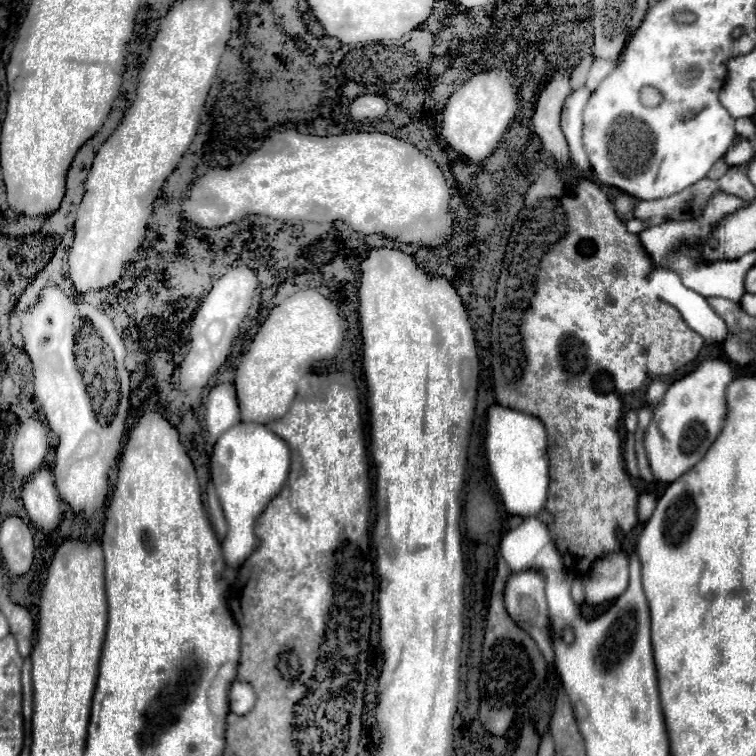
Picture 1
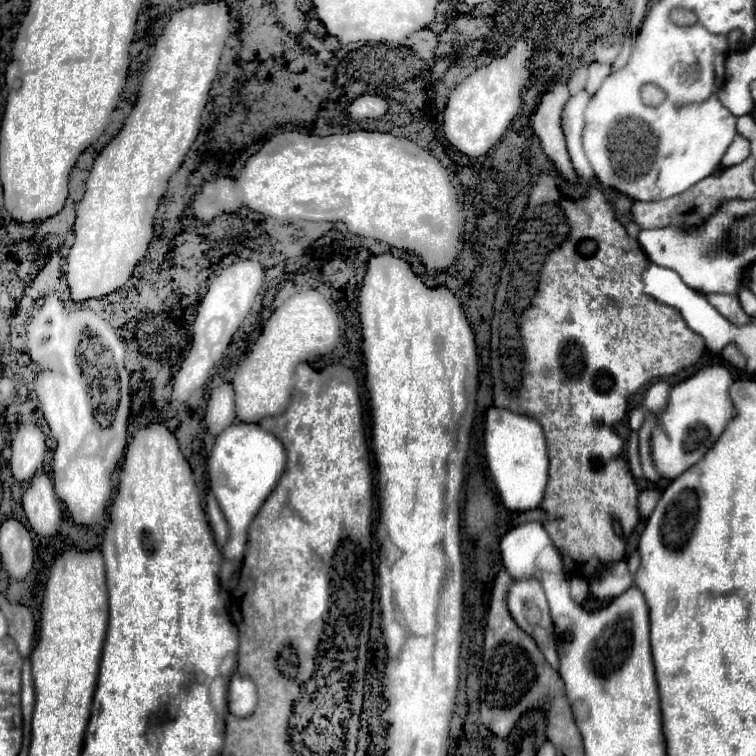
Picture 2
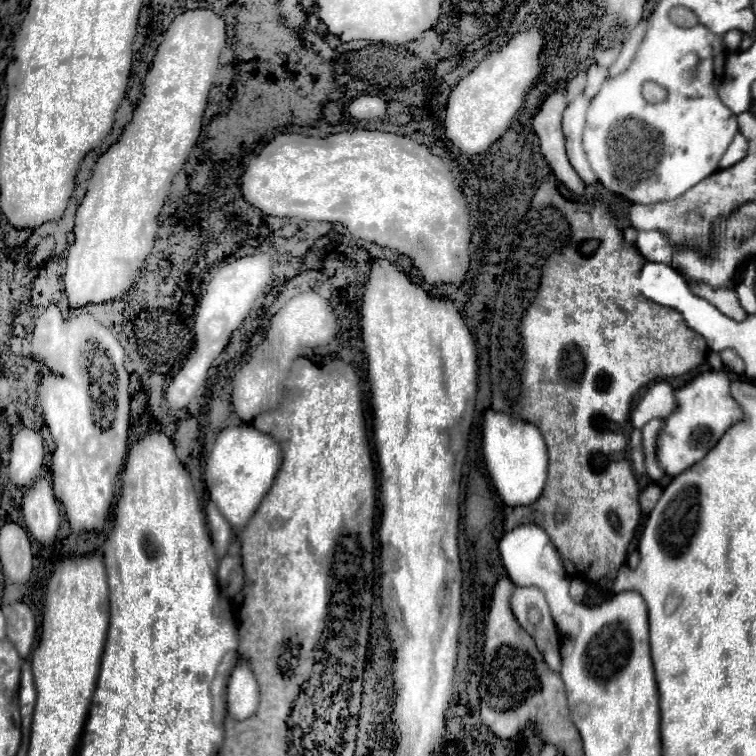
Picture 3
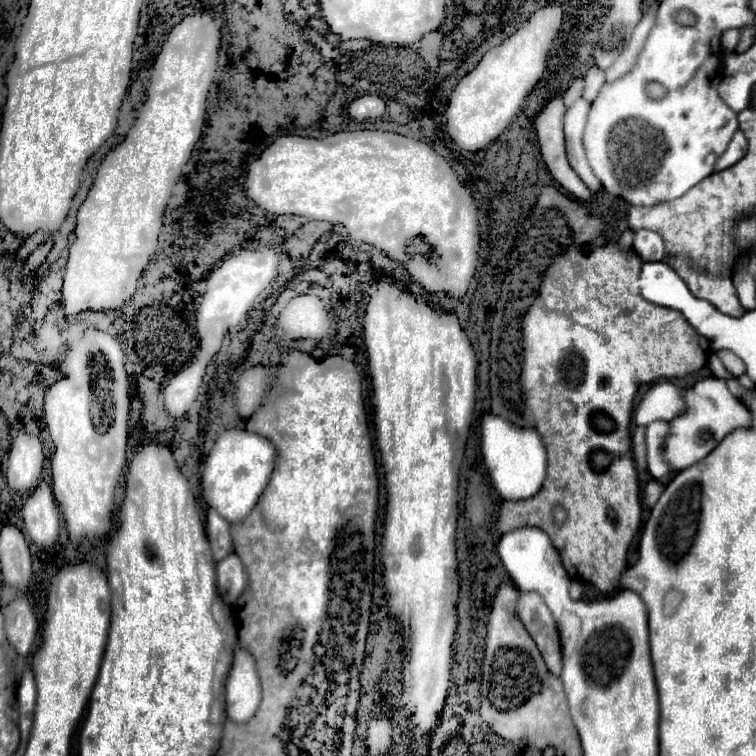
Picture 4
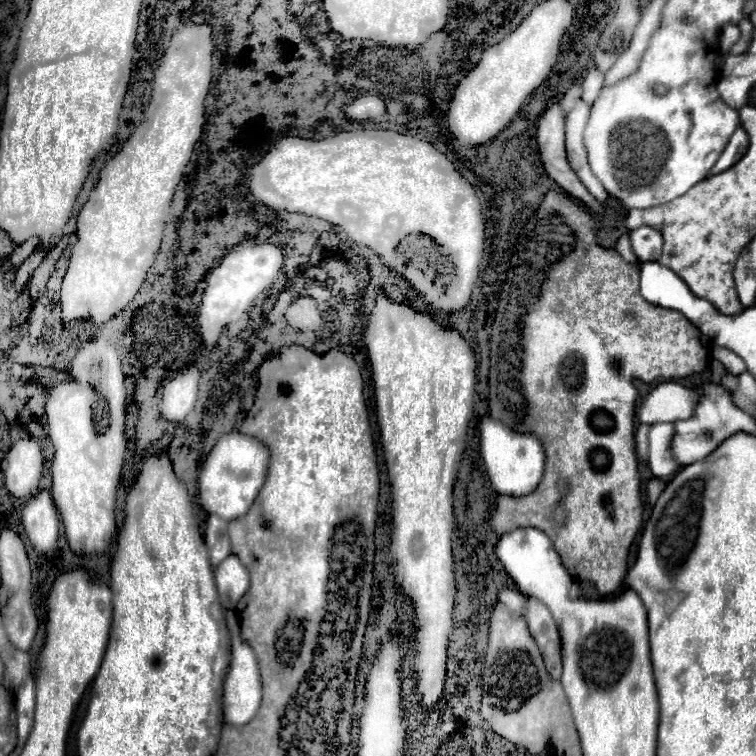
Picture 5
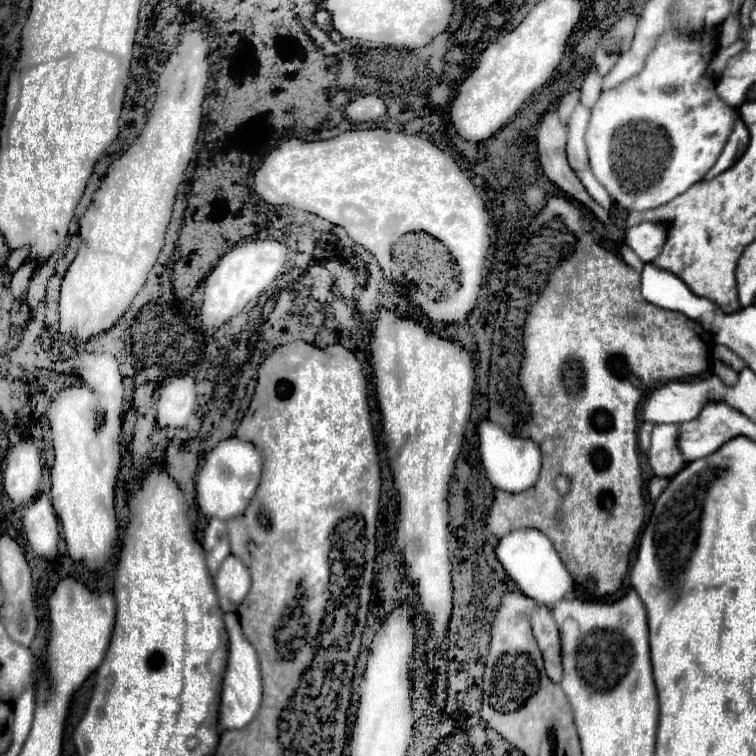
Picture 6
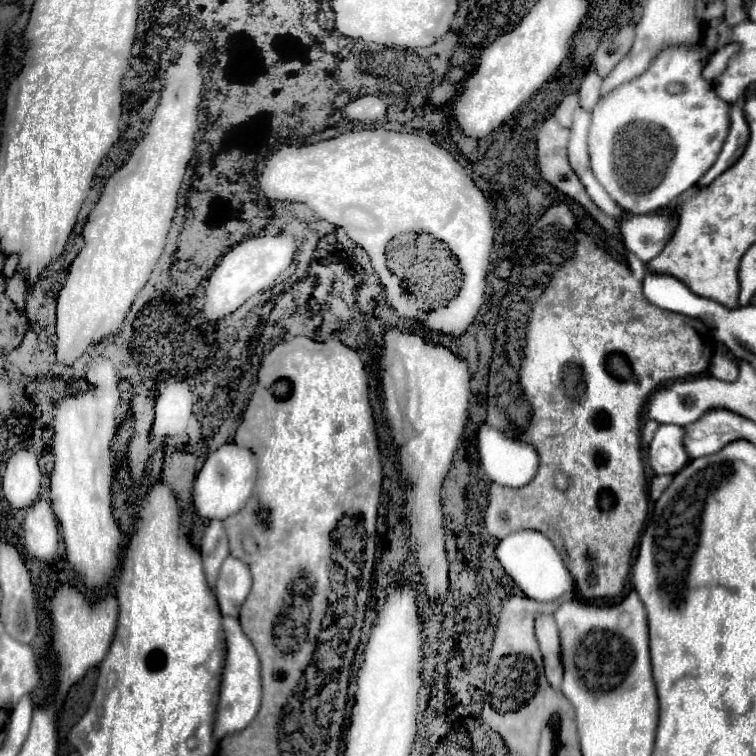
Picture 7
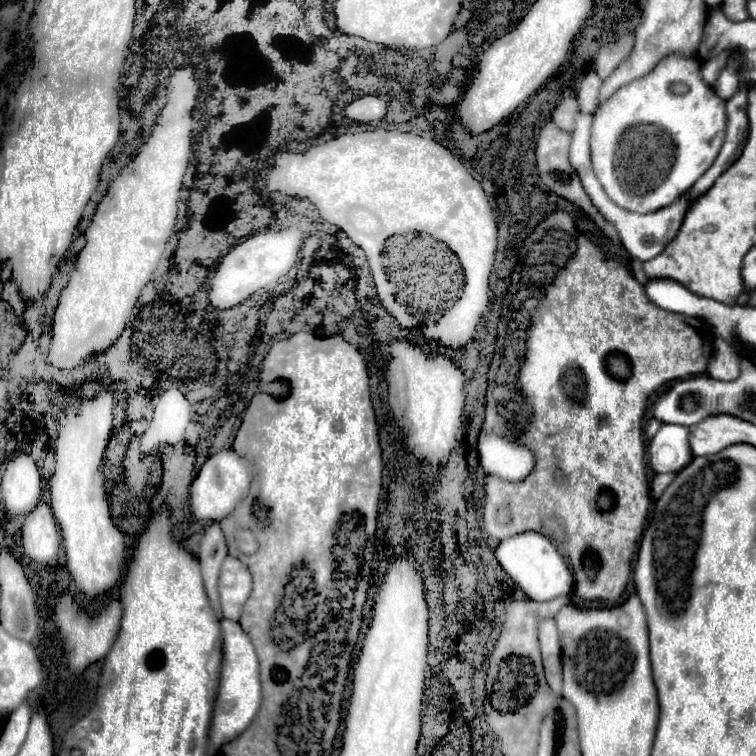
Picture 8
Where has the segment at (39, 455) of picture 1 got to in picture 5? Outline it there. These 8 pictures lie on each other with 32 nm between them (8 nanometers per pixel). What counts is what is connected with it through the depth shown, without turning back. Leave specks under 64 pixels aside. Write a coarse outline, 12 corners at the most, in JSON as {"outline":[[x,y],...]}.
{"outline":[[20,434],[8,450],[6,488],[20,502],[42,478],[42,448]]}

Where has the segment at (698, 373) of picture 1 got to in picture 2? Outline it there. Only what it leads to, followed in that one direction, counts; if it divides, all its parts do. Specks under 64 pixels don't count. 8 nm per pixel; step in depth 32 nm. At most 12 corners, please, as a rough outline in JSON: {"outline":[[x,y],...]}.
{"outline":[[724,362],[670,388],[650,452],[678,478],[734,414]]}

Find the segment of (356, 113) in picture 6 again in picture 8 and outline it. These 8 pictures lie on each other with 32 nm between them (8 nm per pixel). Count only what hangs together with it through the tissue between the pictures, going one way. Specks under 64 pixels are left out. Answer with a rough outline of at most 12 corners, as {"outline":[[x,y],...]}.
{"outline":[[362,96],[344,108],[344,116],[362,124],[380,122],[386,102]]}

